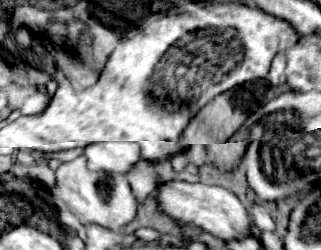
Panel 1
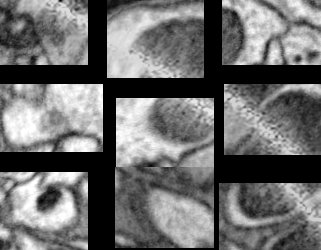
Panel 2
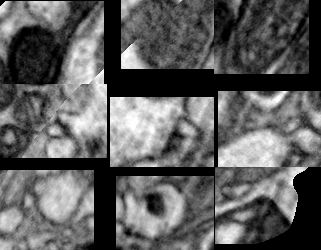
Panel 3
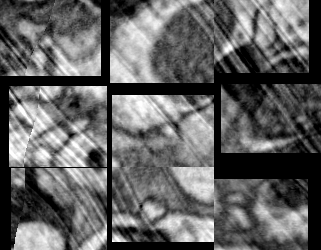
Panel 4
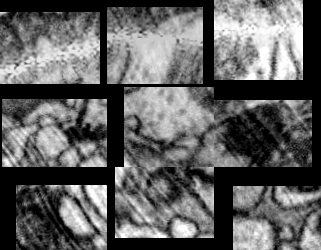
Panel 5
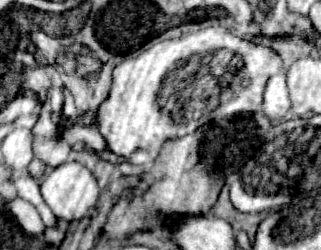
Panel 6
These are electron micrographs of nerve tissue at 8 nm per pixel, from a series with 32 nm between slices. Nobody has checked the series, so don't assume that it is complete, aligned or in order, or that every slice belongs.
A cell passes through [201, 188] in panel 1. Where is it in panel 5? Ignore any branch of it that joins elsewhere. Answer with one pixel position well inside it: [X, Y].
[250, 239]

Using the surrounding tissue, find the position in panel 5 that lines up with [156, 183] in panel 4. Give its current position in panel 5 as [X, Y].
[180, 204]

